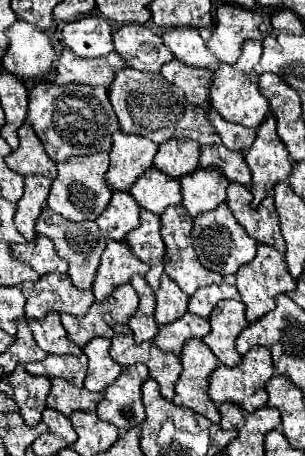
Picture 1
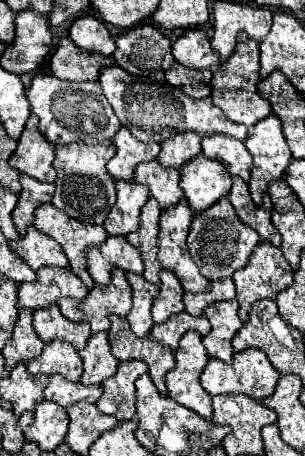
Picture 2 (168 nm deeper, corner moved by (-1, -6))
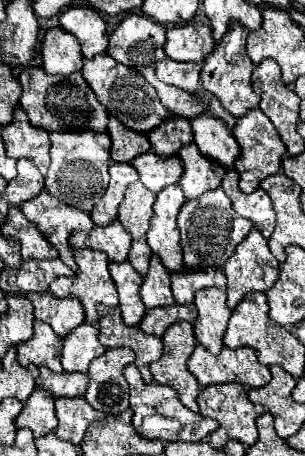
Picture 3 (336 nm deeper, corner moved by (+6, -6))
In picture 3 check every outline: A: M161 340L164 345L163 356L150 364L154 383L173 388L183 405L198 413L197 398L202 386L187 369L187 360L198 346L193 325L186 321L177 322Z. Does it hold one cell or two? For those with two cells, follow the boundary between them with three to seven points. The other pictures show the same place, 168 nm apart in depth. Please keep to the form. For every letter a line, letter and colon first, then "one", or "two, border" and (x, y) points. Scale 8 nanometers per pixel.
A: one

